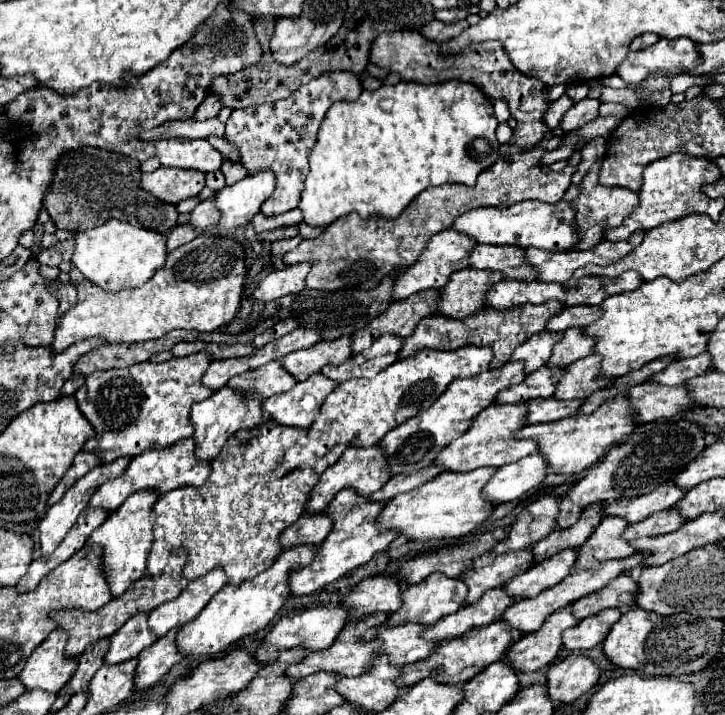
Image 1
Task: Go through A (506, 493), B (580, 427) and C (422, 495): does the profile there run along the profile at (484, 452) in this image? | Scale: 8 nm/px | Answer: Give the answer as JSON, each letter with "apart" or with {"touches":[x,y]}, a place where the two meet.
{"A":{"touches":[517,460]},"B":{"touches":[526,439]},"C":{"touches":[468,471]}}

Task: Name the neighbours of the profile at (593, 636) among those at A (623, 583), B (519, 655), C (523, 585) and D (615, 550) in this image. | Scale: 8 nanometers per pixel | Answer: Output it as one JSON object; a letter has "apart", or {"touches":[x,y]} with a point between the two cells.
{"A":{"touches":[602,611]},"B":{"touches":[565,630]},"C":"apart","D":"apart"}

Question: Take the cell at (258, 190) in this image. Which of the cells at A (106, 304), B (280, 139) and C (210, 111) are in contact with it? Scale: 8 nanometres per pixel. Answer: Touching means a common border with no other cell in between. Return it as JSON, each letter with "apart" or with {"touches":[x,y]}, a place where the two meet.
{"A":{"touches":[220,236]},"B":{"touches":[274,183]},"C":"apart"}

